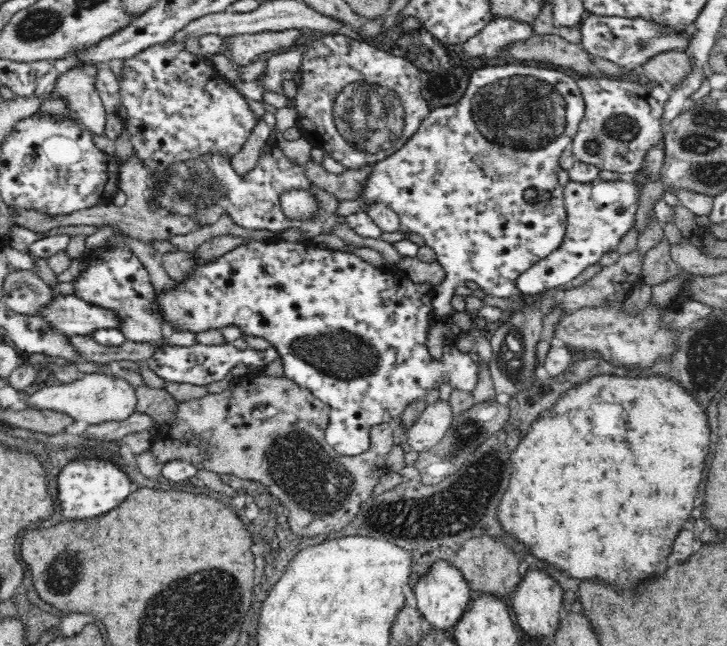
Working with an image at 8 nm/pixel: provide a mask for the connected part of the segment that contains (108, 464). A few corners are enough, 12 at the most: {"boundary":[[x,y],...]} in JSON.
{"boundary":[[70,461],[57,478],[65,520],[114,510],[134,490],[118,464]]}

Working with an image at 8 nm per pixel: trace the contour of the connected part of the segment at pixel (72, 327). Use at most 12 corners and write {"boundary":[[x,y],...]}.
{"boundary":[[76,295],[52,298],[40,314],[69,338],[118,329],[114,311]]}

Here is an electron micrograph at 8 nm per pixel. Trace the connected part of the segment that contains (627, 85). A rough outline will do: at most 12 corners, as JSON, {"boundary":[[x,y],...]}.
{"boundary":[[591,57],[577,80],[577,160],[632,176],[663,140],[663,106]]}

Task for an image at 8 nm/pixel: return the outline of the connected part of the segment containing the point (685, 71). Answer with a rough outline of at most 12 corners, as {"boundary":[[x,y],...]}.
{"boundary":[[682,50],[656,54],[641,67],[668,89],[692,70]]}

